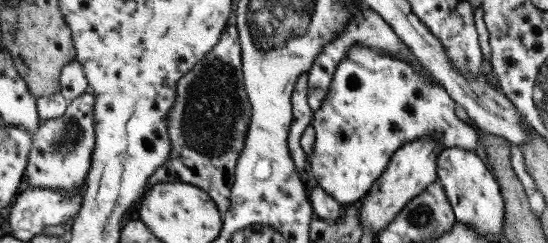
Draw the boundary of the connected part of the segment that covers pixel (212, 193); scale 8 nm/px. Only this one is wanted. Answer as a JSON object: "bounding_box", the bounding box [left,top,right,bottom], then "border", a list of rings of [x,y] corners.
{"bounding_box":[144,21,250,213],"border":[[[231,21],[225,24],[215,46],[199,62],[176,81],[175,99],[168,112],[166,132],[170,154],[162,166],[148,177],[144,194],[157,182],[180,182],[200,188],[210,197],[220,213],[229,207],[230,185],[233,183],[236,159],[244,146],[250,118],[250,103],[244,92],[241,73],[241,49],[237,28]]]}

